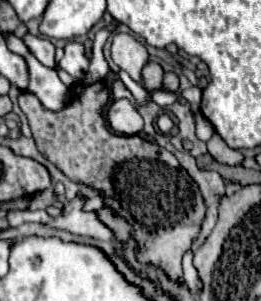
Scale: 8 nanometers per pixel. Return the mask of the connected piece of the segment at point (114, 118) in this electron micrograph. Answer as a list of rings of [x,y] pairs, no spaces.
[[[128,100],[112,102],[106,112],[106,122],[116,134],[122,134],[122,136],[140,134],[144,128],[142,116],[136,112],[136,108]]]

